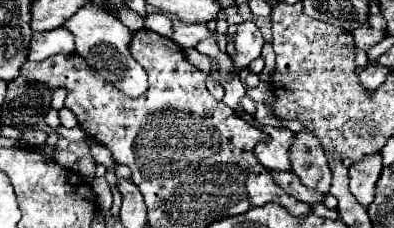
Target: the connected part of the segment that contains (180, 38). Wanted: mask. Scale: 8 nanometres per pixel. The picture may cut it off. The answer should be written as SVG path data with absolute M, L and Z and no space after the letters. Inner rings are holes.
M180 20L174 22L174 34L172 40L178 42L184 50L196 48L198 42L206 38L218 38L218 32L212 32L206 28L206 24L184 24Z

